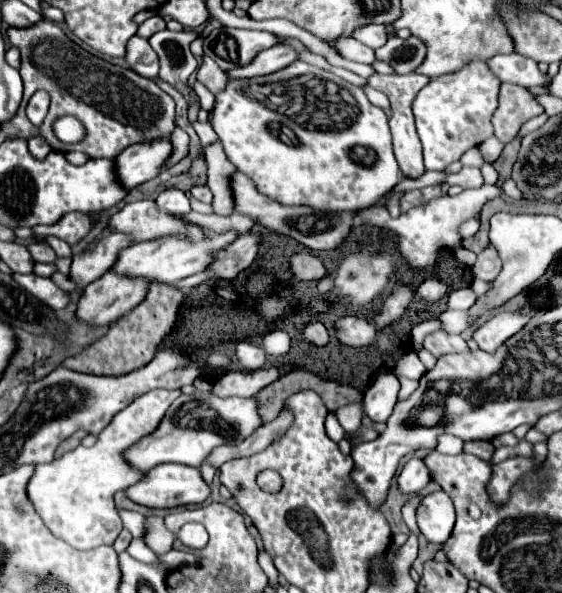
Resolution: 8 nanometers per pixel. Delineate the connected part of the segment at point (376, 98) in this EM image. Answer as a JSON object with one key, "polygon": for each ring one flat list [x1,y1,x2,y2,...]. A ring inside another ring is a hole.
{"polygon":[[368,85,364,87,364,92,373,105,380,107,383,110,390,108,390,102,384,93,375,89,371,89,371,87]]}

